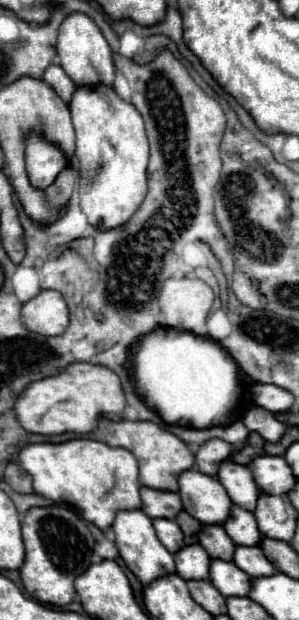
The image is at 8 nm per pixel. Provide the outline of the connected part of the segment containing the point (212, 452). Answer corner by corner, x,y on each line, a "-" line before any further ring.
209,439
209,441
199,445
199,451
195,453
195,467
201,473
207,473
207,475
215,477
219,461
229,459
231,453
233,453
233,445
229,445
227,441
223,441
223,439

